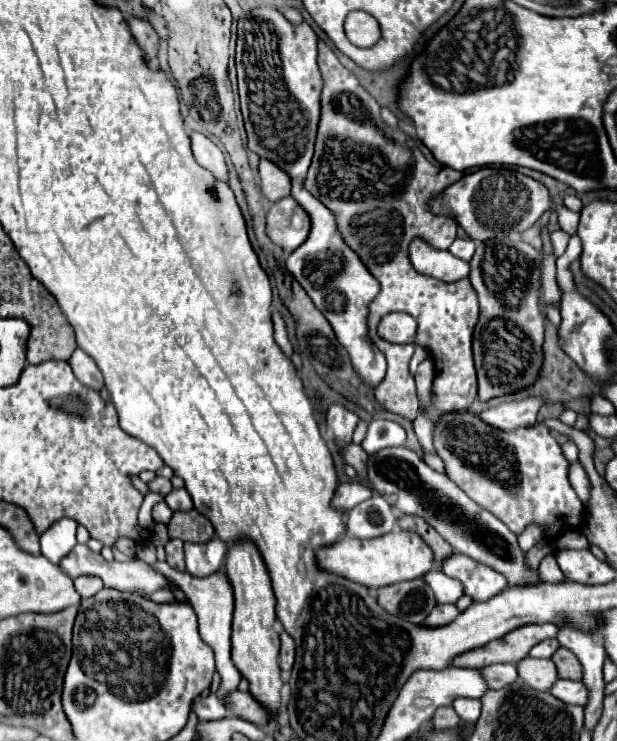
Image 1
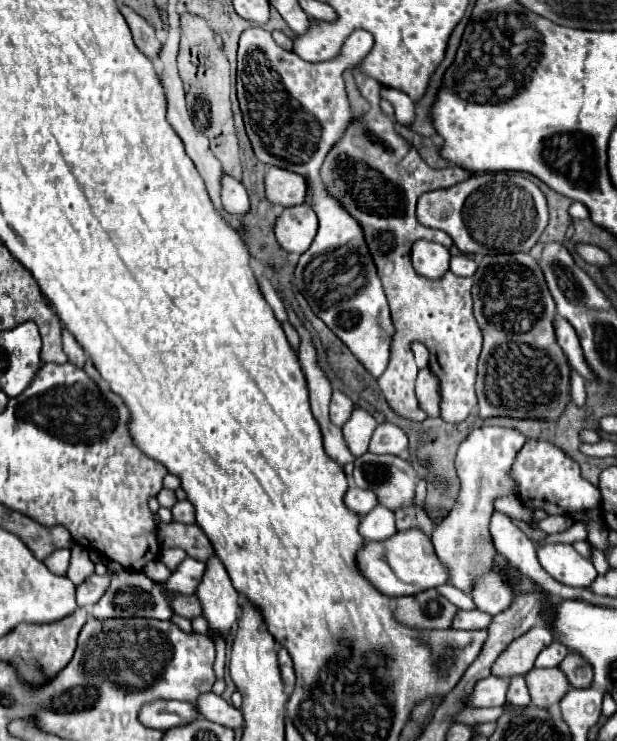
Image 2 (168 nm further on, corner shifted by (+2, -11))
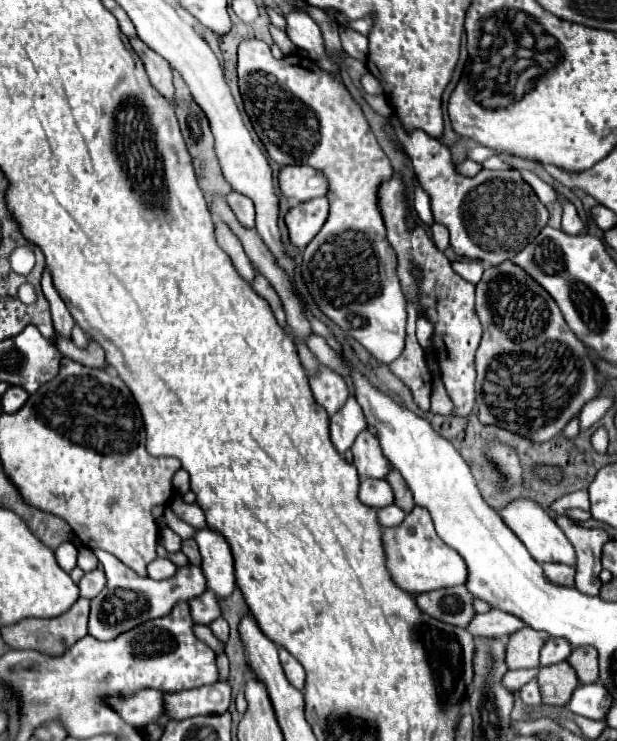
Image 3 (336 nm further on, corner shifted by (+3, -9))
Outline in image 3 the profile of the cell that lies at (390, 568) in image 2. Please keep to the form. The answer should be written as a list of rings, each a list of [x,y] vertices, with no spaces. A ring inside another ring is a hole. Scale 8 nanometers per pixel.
[[[419,505],[405,517],[401,525],[383,529],[383,547],[387,551],[387,571],[393,583],[411,595],[465,583],[465,561],[455,549],[447,547],[437,537],[429,511]]]

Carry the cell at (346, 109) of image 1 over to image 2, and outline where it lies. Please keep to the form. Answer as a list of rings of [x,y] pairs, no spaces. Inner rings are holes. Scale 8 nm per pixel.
[[[376,105],[376,117],[366,115],[348,127],[342,141],[328,153],[322,165],[322,181],[328,193],[334,195],[348,209],[348,213],[362,223],[370,253],[390,303],[396,335],[392,341],[390,363],[378,379],[378,385],[388,405],[398,415],[412,421],[426,419],[426,413],[420,409],[414,391],[418,369],[412,353],[412,341],[424,343],[430,351],[430,369],[438,375],[442,387],[440,417],[448,423],[460,423],[477,410],[475,382],[482,333],[474,319],[471,295],[473,280],[456,275],[450,275],[450,281],[426,279],[416,275],[410,259],[412,245],[420,239],[436,241],[446,247],[452,245],[450,235],[444,231],[418,223],[418,197],[426,191],[456,185],[468,177],[470,173],[456,165],[432,171],[422,161],[418,151],[394,131],[394,119],[384,115],[380,105]]]

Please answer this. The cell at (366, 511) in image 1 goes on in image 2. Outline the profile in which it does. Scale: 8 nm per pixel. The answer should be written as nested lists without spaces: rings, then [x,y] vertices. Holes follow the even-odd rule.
[[[374,507],[370,513],[366,513],[360,521],[360,533],[368,541],[382,541],[396,533],[394,523],[394,511],[386,507]]]

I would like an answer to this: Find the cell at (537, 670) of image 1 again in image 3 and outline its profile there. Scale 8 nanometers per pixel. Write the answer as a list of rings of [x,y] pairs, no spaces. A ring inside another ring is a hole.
[[[557,663],[549,667],[539,667],[537,675],[541,699],[547,705],[567,705],[573,689],[579,685],[579,679],[569,663]]]

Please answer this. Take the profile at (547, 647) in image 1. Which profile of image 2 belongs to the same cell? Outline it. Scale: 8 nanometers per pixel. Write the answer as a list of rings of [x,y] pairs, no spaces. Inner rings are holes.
[[[552,643],[548,645],[536,659],[536,667],[558,667],[558,663],[562,663],[562,659],[568,655],[568,649],[560,643]]]

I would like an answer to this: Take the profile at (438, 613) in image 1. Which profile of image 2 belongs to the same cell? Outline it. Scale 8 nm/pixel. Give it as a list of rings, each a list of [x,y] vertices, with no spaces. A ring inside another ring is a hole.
[[[478,609],[474,611],[458,611],[458,615],[454,617],[454,629],[488,629],[488,625],[492,623],[492,615],[486,615]]]

